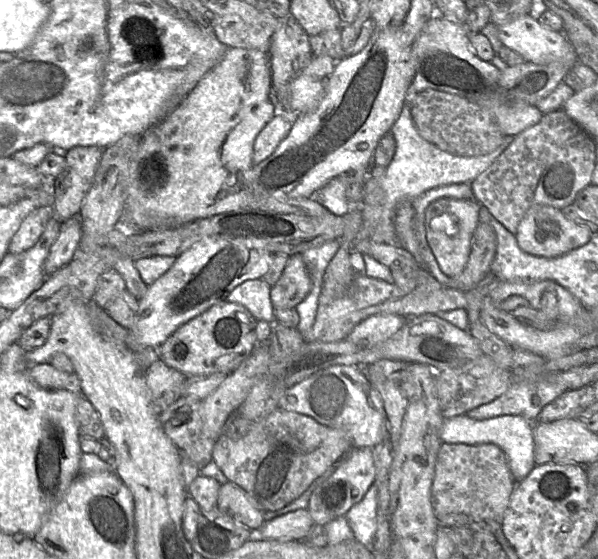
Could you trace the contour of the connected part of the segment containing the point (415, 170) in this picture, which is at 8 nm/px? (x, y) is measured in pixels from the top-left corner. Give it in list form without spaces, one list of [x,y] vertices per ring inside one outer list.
[[[404,104],[390,130],[396,142],[396,149],[385,173],[380,177],[368,176],[365,181],[361,207],[367,210],[380,203],[396,203],[399,200],[412,201],[429,189],[451,184],[471,184],[512,143],[514,136],[505,136],[503,142],[492,152],[479,156],[458,156],[441,150],[421,137],[416,129],[408,104]]]

